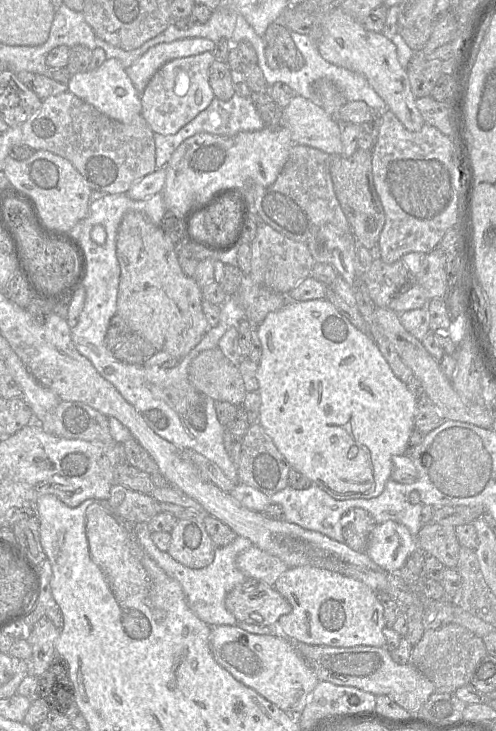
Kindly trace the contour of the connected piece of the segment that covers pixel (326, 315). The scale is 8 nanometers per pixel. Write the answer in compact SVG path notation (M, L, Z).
M326 298L306 301L292 301L279 310L269 312L257 327L258 337L262 345L261 359L258 363L258 393L261 398L259 424L271 437L279 452L285 457L291 468L307 477L313 485L317 485L337 500L371 499L379 496L389 479L391 479L392 457L403 455L414 428L417 399L409 391L407 385L398 379L387 360L368 333L357 329Z

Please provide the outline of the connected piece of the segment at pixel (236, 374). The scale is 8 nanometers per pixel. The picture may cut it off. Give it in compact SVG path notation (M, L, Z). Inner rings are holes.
M218 348L202 351L189 366L189 381L202 395L214 401L226 401L241 407L247 393L238 365L233 364Z

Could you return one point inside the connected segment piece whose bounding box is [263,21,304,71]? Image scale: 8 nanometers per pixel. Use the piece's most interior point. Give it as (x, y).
(277, 36)

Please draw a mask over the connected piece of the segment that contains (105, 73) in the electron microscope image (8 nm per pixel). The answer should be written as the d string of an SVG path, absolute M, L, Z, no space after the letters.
M107 58L95 70L73 74L67 86L69 92L117 121L130 123L136 115L141 113L141 95L117 58Z

